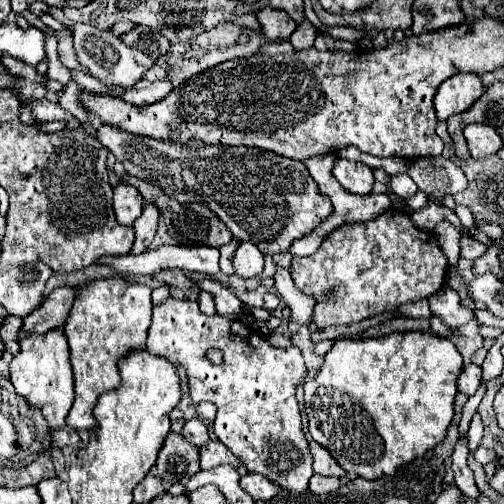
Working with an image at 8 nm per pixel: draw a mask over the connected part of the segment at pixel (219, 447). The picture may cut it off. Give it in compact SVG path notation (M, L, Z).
M208 441L200 449L200 467L202 469L210 469L210 467L216 467L216 465L222 465L222 463L228 463L228 465L236 467L240 475L248 473L226 445L222 445L220 441Z

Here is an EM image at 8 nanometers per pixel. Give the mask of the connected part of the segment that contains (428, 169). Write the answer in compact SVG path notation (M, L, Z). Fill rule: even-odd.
M442 155L422 157L406 161L406 167L406 173L414 179L418 189L428 195L428 199L442 201L442 197L464 191L468 185L458 159L444 159Z

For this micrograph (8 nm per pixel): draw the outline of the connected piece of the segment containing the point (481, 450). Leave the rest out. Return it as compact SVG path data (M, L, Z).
M478 447L474 451L474 459L480 463L480 465L488 465L488 463L494 463L496 461L496 453L492 449L486 449L486 447Z

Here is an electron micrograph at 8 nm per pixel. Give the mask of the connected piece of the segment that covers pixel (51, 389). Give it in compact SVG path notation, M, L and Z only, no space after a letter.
M54 329L46 335L28 335L20 341L20 353L10 361L10 383L14 391L28 401L30 407L38 407L50 427L54 447L68 447L80 441L76 429L66 425L66 415L74 399L74 375L70 367L68 341L62 329Z

